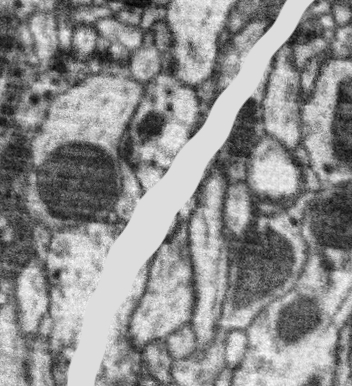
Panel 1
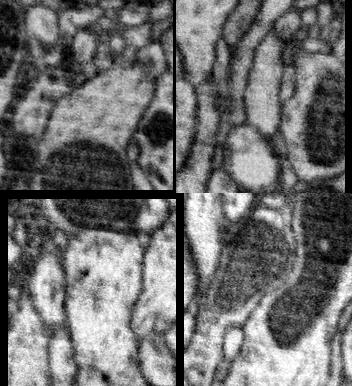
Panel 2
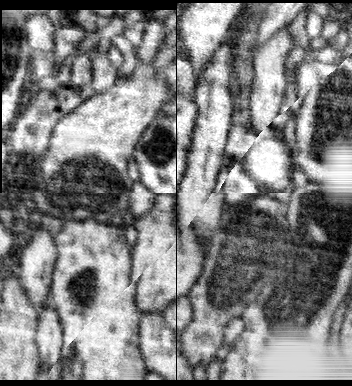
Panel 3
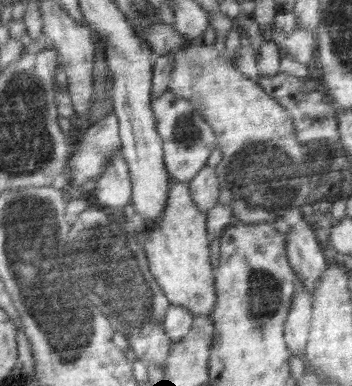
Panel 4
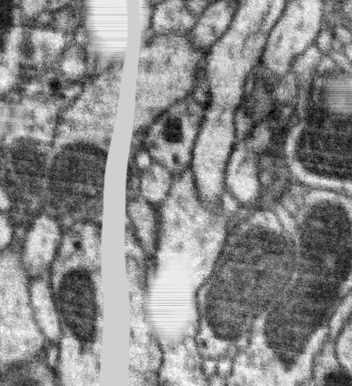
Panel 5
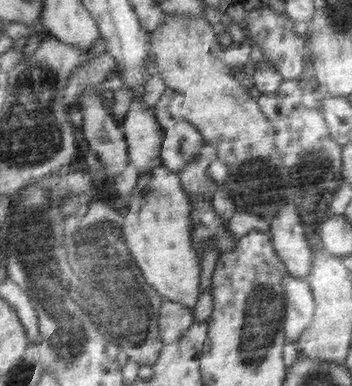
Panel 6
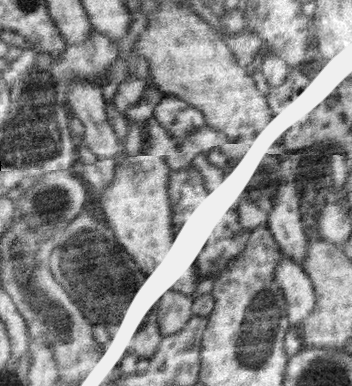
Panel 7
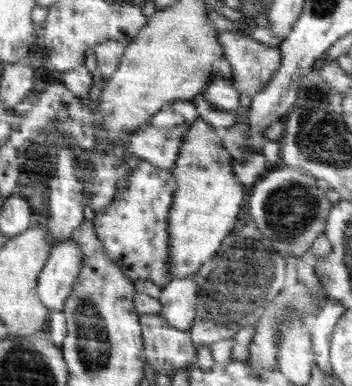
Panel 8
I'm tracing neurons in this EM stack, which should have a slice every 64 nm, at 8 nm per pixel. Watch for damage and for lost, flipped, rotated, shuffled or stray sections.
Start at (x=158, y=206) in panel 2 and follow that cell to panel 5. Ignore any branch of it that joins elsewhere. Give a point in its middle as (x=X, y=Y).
(x=156, y=181)

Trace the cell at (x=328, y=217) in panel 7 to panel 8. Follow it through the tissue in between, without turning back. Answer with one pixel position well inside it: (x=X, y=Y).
(x=17, y=217)

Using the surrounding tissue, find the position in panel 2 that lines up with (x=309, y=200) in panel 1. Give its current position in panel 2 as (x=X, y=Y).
(x=288, y=192)

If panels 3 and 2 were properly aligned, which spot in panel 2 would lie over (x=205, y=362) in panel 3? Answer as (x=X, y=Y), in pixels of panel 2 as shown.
(x=207, y=373)

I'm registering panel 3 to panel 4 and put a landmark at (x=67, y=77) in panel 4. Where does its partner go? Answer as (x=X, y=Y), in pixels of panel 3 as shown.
(x=280, y=85)

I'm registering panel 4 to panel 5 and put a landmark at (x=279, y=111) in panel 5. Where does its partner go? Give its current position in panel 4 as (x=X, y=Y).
(x=75, y=111)

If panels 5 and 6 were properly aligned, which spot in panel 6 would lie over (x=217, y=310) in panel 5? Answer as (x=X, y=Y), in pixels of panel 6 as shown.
(x=140, y=318)

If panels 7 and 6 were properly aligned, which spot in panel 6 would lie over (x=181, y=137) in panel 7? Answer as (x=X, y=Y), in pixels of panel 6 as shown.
(x=174, y=151)

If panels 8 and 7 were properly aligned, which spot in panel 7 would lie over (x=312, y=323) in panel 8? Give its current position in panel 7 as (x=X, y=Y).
(x=27, y=320)

